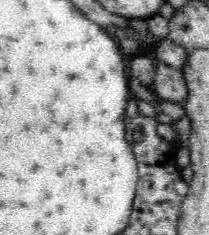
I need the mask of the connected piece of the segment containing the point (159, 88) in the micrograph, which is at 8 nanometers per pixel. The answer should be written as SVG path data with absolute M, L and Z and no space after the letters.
M164 62L155 66L154 92L162 101L181 104L188 95L184 74Z

